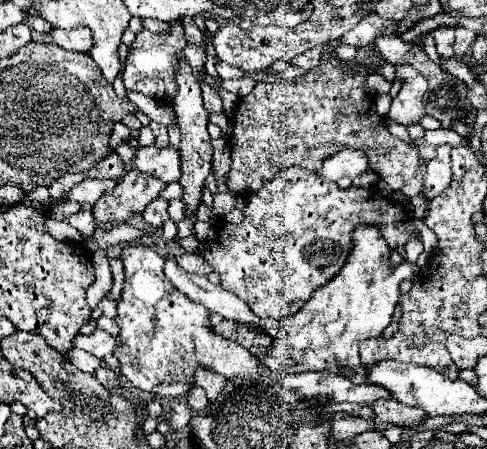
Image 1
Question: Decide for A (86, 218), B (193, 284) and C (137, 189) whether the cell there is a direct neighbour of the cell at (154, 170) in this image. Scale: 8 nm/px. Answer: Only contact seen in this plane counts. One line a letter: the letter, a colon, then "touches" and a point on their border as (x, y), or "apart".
A: apart
B: apart
C: touches (148, 174)

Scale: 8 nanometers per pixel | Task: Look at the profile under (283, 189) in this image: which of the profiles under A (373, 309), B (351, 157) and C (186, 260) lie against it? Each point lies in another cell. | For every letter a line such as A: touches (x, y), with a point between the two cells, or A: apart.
A: touches (344, 263)
B: touches (324, 179)
C: touches (208, 263)

